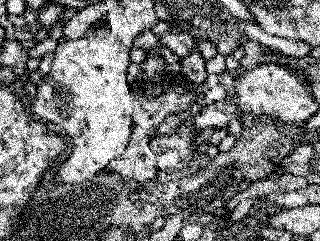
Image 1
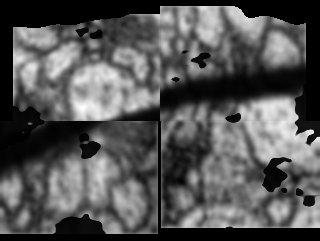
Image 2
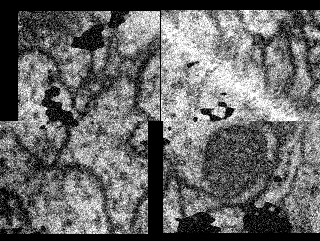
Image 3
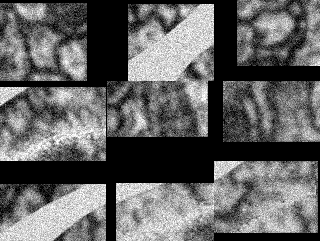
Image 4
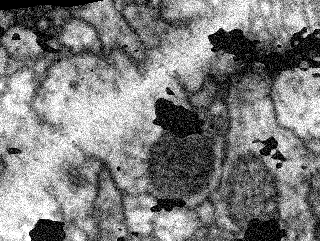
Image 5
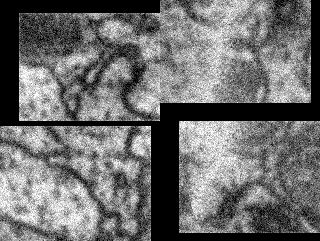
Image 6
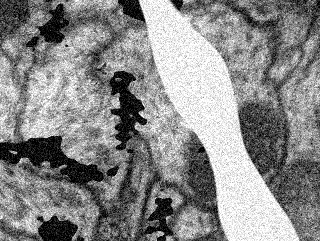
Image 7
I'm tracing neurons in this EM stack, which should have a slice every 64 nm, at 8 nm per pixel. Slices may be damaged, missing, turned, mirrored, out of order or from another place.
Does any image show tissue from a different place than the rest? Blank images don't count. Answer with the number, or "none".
1

